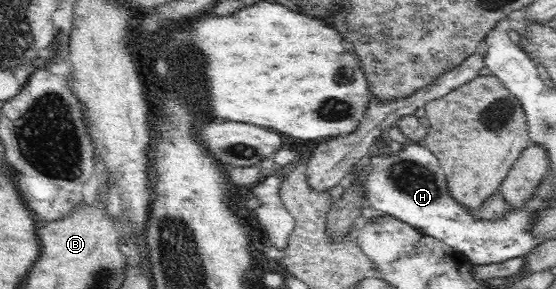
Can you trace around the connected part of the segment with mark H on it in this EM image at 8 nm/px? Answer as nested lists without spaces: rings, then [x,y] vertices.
[[[409,140],[407,145],[393,156],[376,155],[350,169],[352,183],[363,186],[364,196],[374,208],[374,214],[396,217],[431,237],[443,240],[474,265],[503,263],[507,259],[524,257],[538,246],[539,241],[530,233],[535,215],[529,209],[513,211],[507,219],[501,217],[491,222],[476,218],[466,206],[459,205],[451,197],[445,172],[435,154],[422,142]]]

